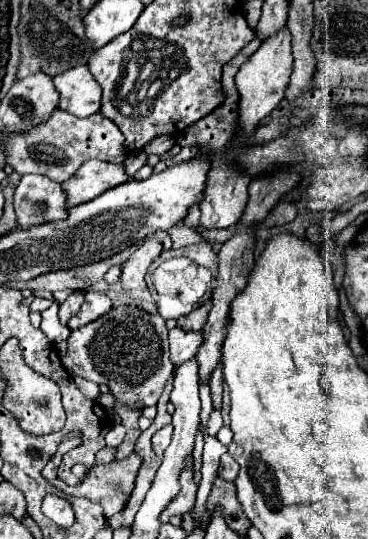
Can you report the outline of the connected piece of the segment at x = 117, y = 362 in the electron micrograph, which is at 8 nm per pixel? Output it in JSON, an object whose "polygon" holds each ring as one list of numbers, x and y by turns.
{"polygon":[[134,307,112,309,102,319,72,331,62,363,74,375,108,385,110,393,128,407,150,405,150,393,162,393,174,371,168,359,168,329,164,319]]}

